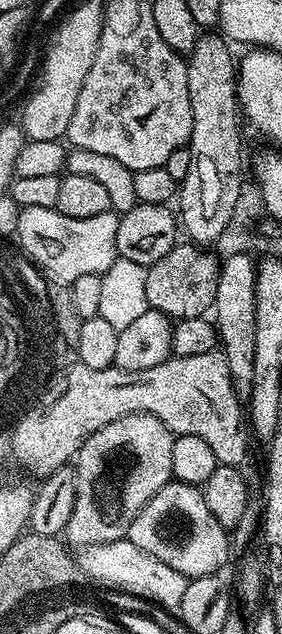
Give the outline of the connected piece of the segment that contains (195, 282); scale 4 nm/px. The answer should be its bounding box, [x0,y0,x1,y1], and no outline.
[146,241,221,321]

